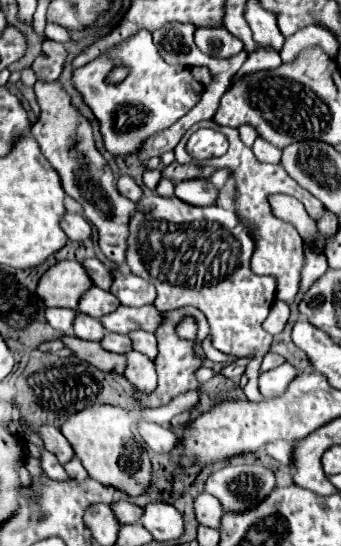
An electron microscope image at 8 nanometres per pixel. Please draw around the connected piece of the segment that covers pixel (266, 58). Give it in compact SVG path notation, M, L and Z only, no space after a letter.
M258 46L256 48L256 54L248 56L246 64L244 64L244 70L236 74L236 78L242 78L246 74L254 74L254 72L260 72L260 70L274 70L282 66L282 60L280 60L280 54L274 52L272 48L262 48Z

